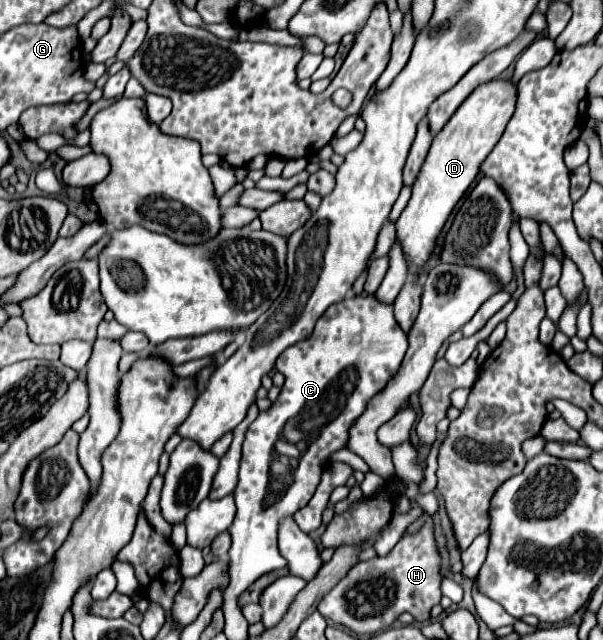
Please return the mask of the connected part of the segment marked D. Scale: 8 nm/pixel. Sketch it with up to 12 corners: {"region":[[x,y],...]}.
{"region":[[482,82],[434,136],[396,222],[414,266],[478,178],[518,100]]}

